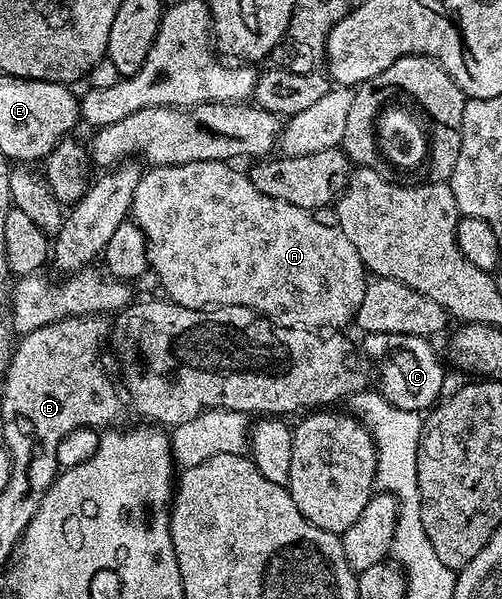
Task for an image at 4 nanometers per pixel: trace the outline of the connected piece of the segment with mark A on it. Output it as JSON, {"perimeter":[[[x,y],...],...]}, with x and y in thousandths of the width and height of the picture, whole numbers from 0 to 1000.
{"perimeter":[[[398,267],[351,274],[349,277],[309,277],[293,282],[283,292],[279,307],[271,307],[267,341],[263,346],[263,369],[283,382],[291,396],[291,427],[297,449],[307,451],[319,476],[331,482],[329,496],[341,504],[359,508],[367,514],[406,518],[430,511],[492,511],[536,531],[550,544],[598,544],[604,548],[681,548],[687,538],[707,536],[717,501],[725,501],[725,487],[733,469],[729,442],[717,434],[717,421],[693,394],[673,382],[671,376],[639,371],[633,361],[606,347],[590,347],[566,334],[550,334],[542,327],[526,327],[504,311],[496,295],[474,284],[464,284],[456,269]]]}

